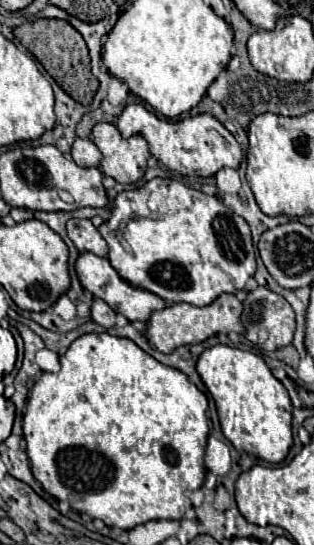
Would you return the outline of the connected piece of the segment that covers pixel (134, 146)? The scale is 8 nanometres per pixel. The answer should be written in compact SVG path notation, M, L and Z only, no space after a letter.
M99 122L91 130L91 140L103 154L103 174L115 178L121 184L133 184L145 174L149 146L143 136L131 136L125 140L121 138L117 126Z

